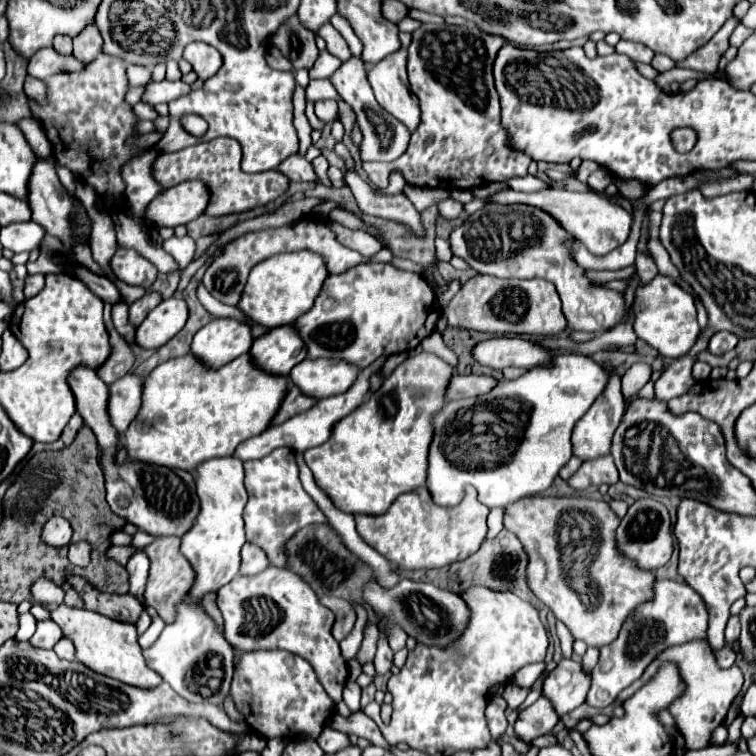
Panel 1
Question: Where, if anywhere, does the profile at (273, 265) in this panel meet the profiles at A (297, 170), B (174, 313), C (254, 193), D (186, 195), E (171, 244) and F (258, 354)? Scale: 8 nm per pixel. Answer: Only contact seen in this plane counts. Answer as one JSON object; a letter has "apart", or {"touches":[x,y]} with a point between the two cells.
{"A":"apart","B":"apart","C":"apart","D":"apart","E":"apart","F":{"touches":[280,325]}}

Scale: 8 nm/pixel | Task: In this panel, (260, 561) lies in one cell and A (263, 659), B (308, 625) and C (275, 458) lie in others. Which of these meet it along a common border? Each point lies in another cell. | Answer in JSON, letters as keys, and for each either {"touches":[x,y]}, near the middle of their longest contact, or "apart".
{"A":"apart","B":{"touches":[255,574]},"C":{"touches":[262,550]}}

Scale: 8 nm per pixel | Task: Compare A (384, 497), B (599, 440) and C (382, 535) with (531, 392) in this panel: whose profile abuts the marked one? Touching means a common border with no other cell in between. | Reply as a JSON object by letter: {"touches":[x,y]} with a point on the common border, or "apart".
{"A":{"touches":[431,441]},"B":{"touches":[586,411]},"C":{"touches":[460,501]}}

